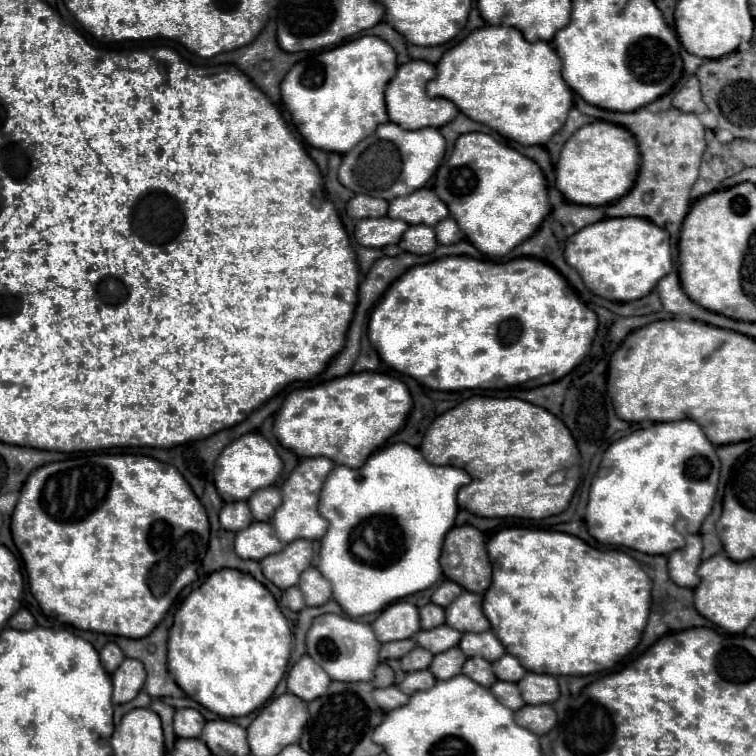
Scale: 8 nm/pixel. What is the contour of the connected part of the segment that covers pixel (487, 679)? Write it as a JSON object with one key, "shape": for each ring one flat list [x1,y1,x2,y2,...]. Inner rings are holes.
{"shape":[[474,656,474,658,468,658,464,668,462,668,462,674,468,676,470,680,482,684,482,686,492,686,496,682,496,676,492,672,492,664,480,656]]}

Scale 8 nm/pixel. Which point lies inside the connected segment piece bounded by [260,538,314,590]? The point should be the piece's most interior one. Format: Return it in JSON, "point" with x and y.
{"point":[283,569]}

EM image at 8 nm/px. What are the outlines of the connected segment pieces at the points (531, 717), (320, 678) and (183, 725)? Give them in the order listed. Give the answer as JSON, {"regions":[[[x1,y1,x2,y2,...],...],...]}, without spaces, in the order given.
{"regions":[[[538,704,538,706,524,706,516,710,514,720,518,726,540,736,554,728,554,724,557,724,557,715,550,704]],[[304,654,290,668,286,682,288,682,290,692,310,702,310,700,320,698,326,692,330,684,330,676,326,676,326,672,322,672,322,668,318,668,318,664,314,664,314,660,310,660,310,656]],[[180,708,174,714,174,732,178,738,198,738,204,728,204,718,194,708]]]}

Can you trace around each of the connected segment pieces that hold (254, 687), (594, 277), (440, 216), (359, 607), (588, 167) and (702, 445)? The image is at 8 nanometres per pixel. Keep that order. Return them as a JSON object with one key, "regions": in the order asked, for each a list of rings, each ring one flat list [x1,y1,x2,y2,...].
{"regions":[[[222,568,212,572,200,588,192,590,176,610,168,636,168,672,190,698,214,714,222,718,246,716,264,706,286,674,290,646,292,632,288,620,268,588,246,572]],[[632,216,604,218,578,230,566,240,564,258,594,294,614,302,632,302,650,294,658,280,672,270,668,232,650,220]],[[420,188,410,196,390,200,388,216,406,220,406,224,436,226,448,216,448,208,446,204,442,204,442,200,438,200,438,196,434,196,430,188]],[[406,442,376,450,362,468,336,466,328,474,318,502,320,516,328,520,328,530,320,540,318,570,330,580,334,600,350,618,380,612,390,602,426,590,442,578,442,542,446,532,454,526,458,512,456,494,466,484,470,484,466,470,428,464,420,450]],[[598,120,582,126,564,144,556,164,556,188,574,204,606,206,622,198,634,186,638,164,640,152,634,136,618,124]],[[678,420,678,422,656,422,650,428,640,428,634,430,632,434,616,440,614,444,610,444,610,448,604,452,602,462,600,462,600,470,608,472,606,476,598,476,594,478,592,486,590,486,590,498,588,498,588,506,586,506,586,526,588,532,600,542,600,544,608,544,608,546,626,546,638,552,646,552,646,554,664,554,668,556,670,552,682,548,684,544,684,534,696,534,704,522,704,518,712,512,712,502,714,502,717,487,718,474,720,474,720,460,716,456,716,448,714,444,704,436,702,428,694,422,694,420]]]}

